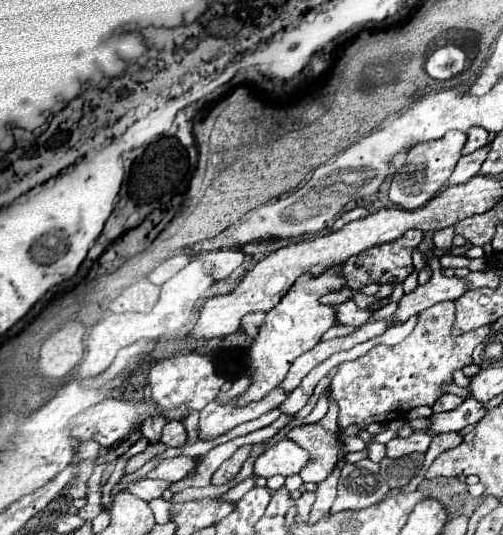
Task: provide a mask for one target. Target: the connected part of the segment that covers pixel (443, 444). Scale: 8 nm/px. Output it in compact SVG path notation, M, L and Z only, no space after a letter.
M449 432L449 434L435 434L435 436L433 436L433 444L431 444L431 448L427 450L427 454L425 454L423 470L427 470L427 468L431 466L431 462L433 462L441 452L459 446L461 440L463 440L463 438L461 438L457 432L453 432L453 434L451 434L451 432Z

